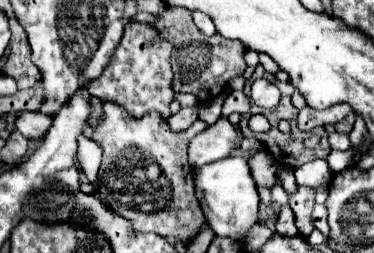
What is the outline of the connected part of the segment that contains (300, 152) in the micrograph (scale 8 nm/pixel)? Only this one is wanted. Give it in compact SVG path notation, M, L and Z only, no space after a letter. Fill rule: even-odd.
M258 64L256 70L254 70L254 74L252 74L252 78L246 80L246 88L244 88L246 96L248 96L248 92L250 92L250 84L252 84L256 78L270 78L270 82L276 84L276 86L282 90L282 102L280 102L280 108L276 108L276 110L264 110L264 108L258 108L256 104L252 104L252 110L250 110L248 114L244 114L244 116L240 118L240 124L238 124L242 136L244 136L244 138L250 138L250 136L252 136L252 138L260 140L260 142L268 148L268 152L272 154L272 158L274 158L278 164L282 164L282 166L298 168L298 166L302 166L302 164L314 160L314 158L316 158L316 156L314 156L314 150L308 150L300 140L292 142L292 136L282 134L282 132L278 130L278 122L280 122L284 116L288 116L288 110L292 108L292 104L290 104L292 84L288 84L288 82L278 82L272 74L268 74L268 72ZM252 114L264 114L264 116L270 120L270 126L272 126L270 132L266 132L266 134L256 134L256 132L252 132L252 130L248 128L248 118L250 118Z

